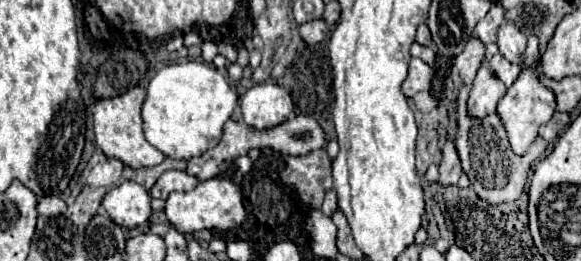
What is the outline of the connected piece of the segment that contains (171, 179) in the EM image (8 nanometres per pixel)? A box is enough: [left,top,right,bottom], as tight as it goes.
[149,170,199,200]

